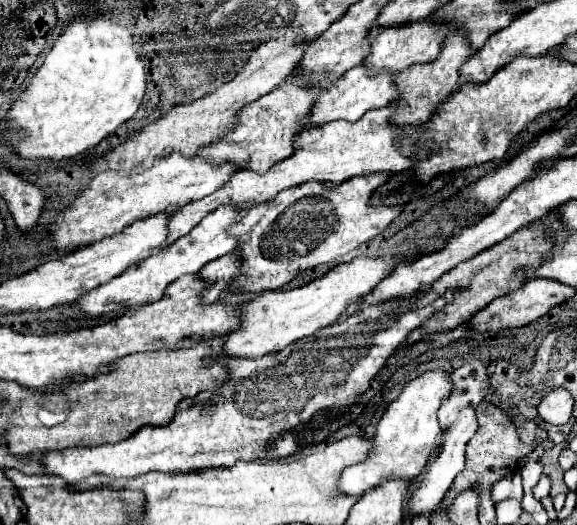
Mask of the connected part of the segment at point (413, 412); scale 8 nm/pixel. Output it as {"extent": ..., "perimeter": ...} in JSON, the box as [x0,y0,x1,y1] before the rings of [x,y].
{"extent":[337,371,451,497],"perimeter":[[[431,371],[431,373],[421,375],[419,379],[409,381],[403,393],[389,405],[389,409],[381,417],[375,437],[373,437],[373,447],[367,459],[343,469],[339,483],[337,483],[337,493],[359,497],[365,491],[375,489],[377,485],[385,481],[403,479],[409,483],[411,479],[421,475],[431,453],[439,449],[443,431],[437,421],[437,411],[439,411],[441,401],[449,393],[451,393],[451,381],[445,371]]]}

